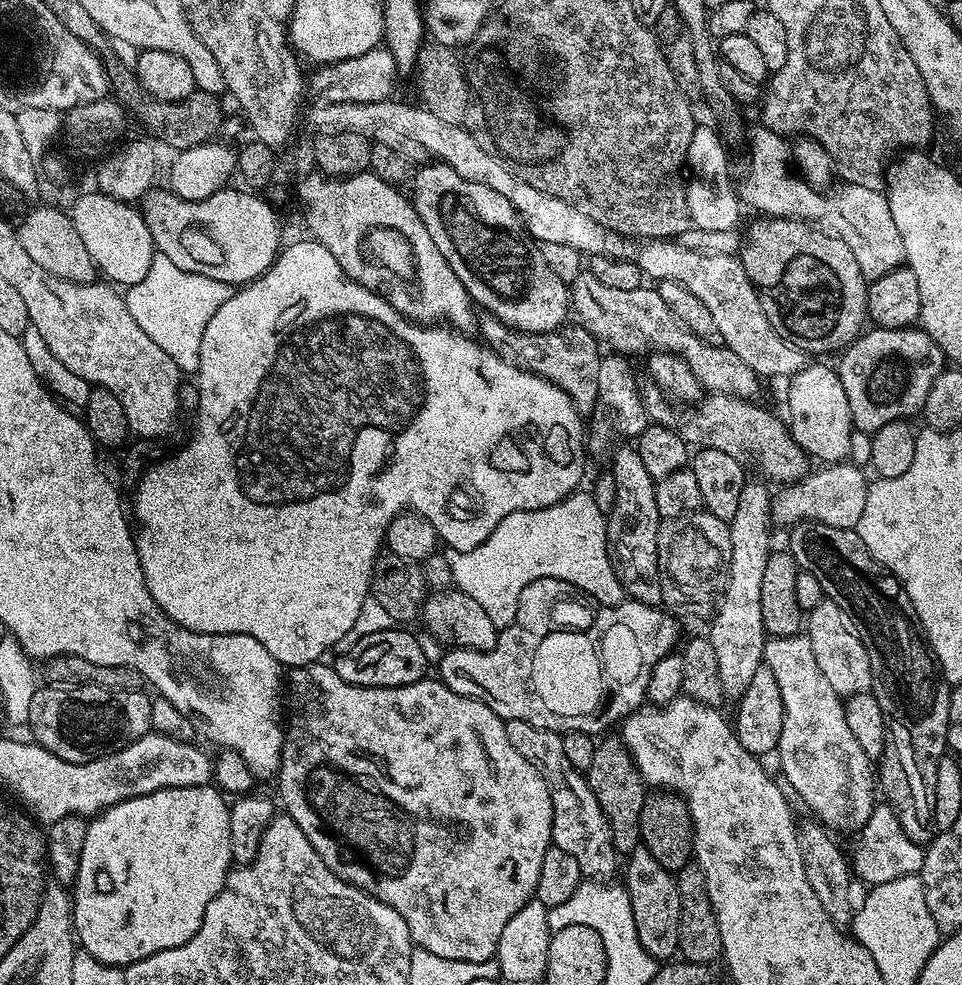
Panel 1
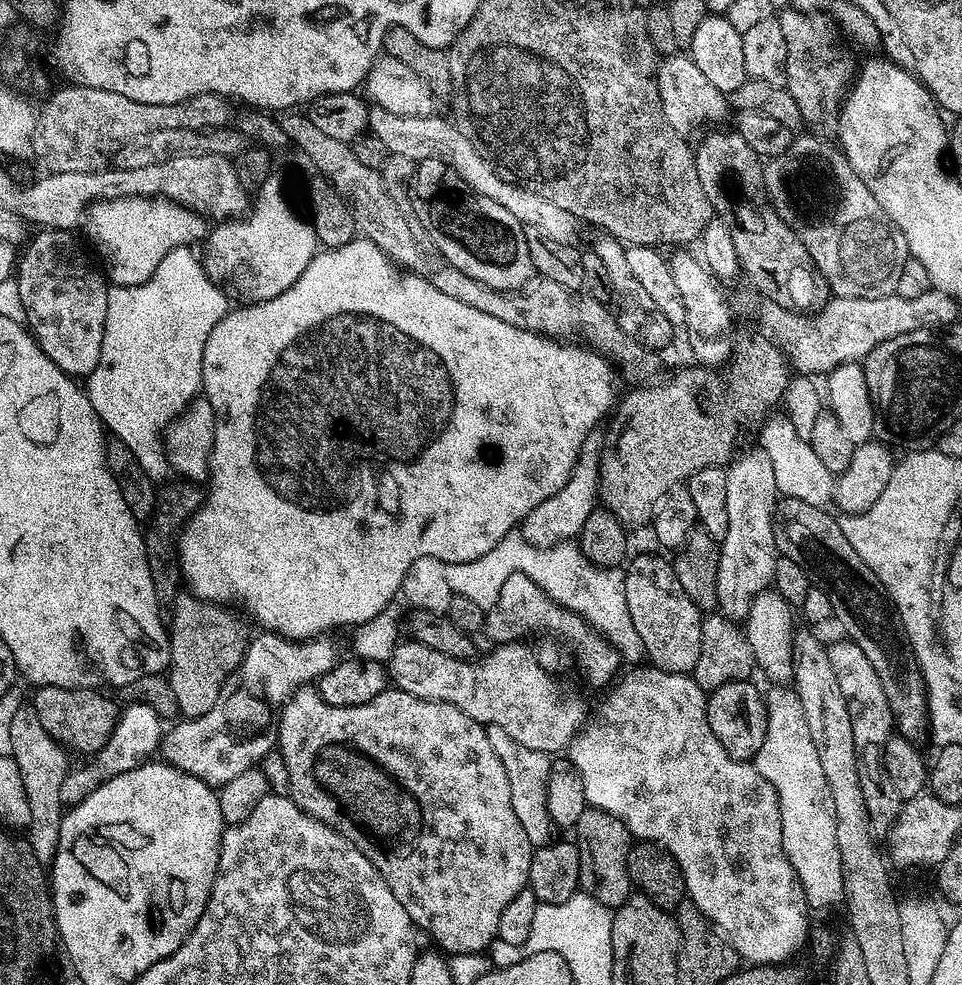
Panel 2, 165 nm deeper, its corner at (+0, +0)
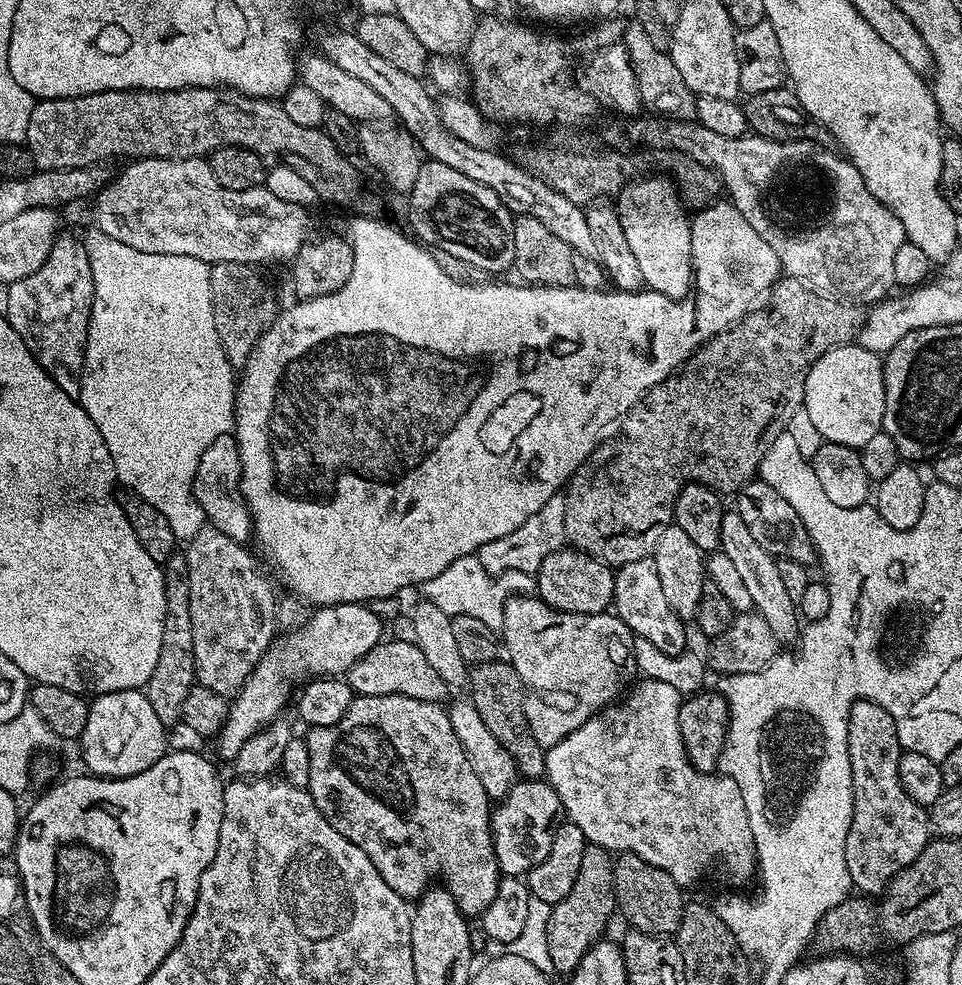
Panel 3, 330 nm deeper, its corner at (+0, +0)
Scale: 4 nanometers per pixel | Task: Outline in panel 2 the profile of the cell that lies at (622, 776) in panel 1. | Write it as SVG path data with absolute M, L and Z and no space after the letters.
M593 811L591 816L592 820L580 819L574 827L574 843L580 855L579 891L593 896L608 909L615 910L621 908L634 892L628 876L628 851L634 838L628 833L628 827L610 814Z

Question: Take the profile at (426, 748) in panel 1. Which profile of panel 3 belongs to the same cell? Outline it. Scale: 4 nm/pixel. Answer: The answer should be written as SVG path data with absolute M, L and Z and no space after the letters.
M398 694L389 696L356 696L352 705L346 710L340 721L332 726L321 728L309 727L306 732L308 749L310 750L310 782L307 790L314 798L318 810L354 846L358 846L374 862L378 874L386 878L386 886L394 890L404 900L409 902L419 901L421 895L428 891L430 885L441 876L443 887L454 898L460 913L465 918L478 918L490 906L494 900L494 894L498 894L498 886L502 879L499 863L495 858L494 842L492 841L491 820L493 805L488 799L482 782L478 782L478 774L474 774L474 766L470 766L470 758L466 758L466 750L462 750L462 742L458 742L458 734L454 734L454 726L450 726L448 713L440 704L422 702L418 698L406 698Z

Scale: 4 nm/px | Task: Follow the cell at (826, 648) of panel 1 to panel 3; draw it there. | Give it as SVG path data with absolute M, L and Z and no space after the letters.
M869 700L856 701L848 715L848 749L854 814L846 834L846 870L850 870L857 893L876 898L888 887L889 880L922 854L933 830L929 813L902 790L898 778L902 751L899 730L887 710Z

